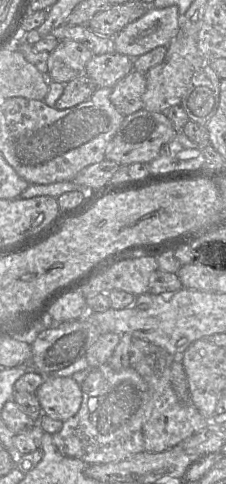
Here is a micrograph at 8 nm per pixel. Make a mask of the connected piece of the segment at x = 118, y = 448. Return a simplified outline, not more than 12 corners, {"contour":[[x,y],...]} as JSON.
{"contour":[[133,368],[87,370],[52,435],[88,465],[145,450],[150,388]]}

